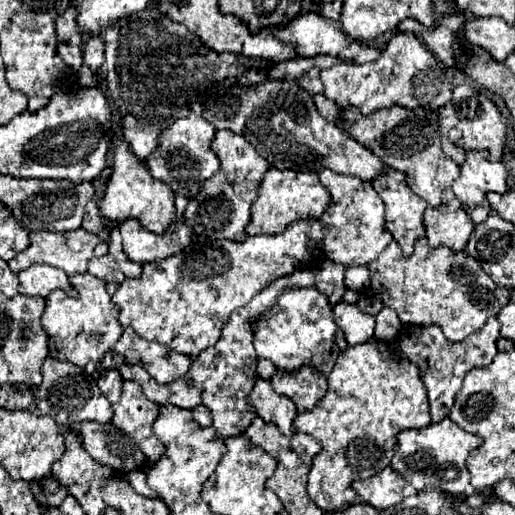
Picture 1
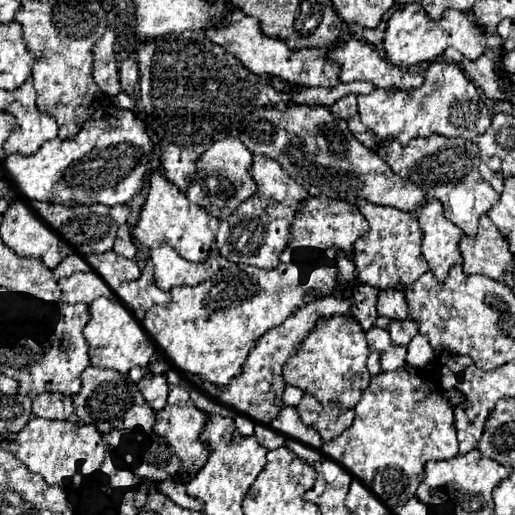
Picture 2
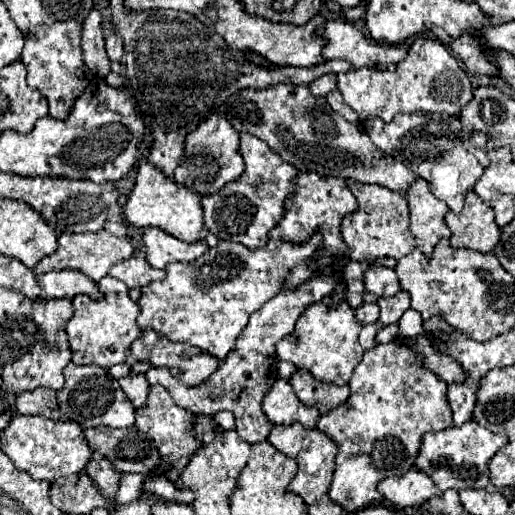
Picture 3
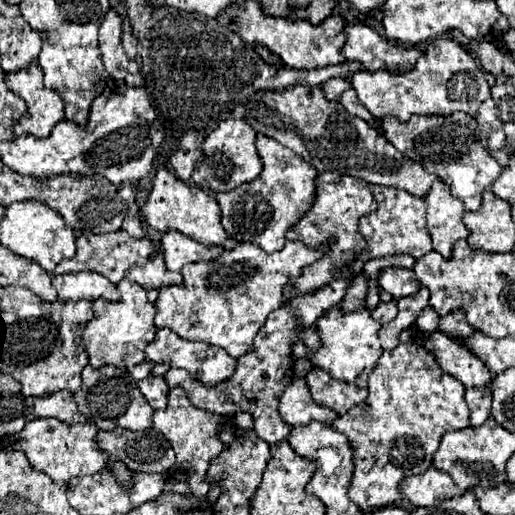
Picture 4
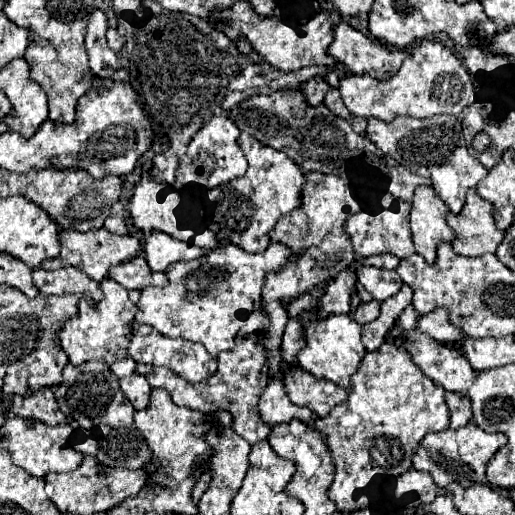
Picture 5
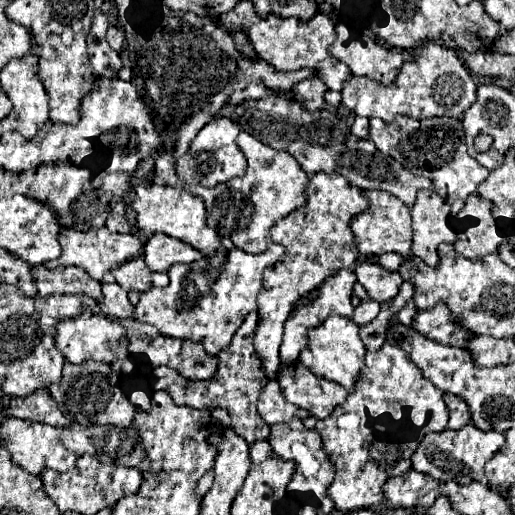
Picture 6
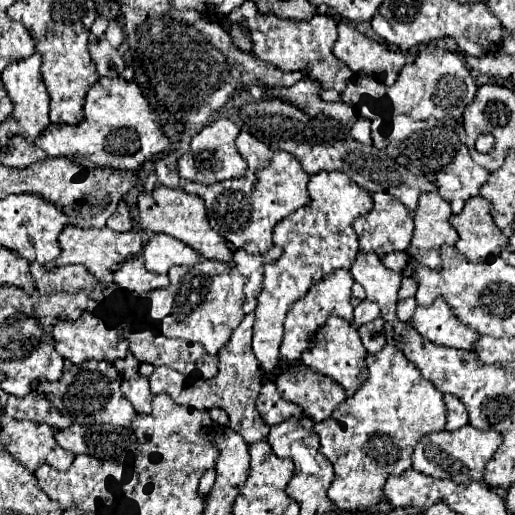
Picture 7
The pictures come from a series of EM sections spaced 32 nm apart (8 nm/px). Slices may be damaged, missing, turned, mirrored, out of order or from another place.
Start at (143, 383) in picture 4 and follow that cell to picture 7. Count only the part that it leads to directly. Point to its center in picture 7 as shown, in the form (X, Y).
(137, 390)

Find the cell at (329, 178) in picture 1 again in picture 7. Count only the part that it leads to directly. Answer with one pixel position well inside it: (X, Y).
(390, 226)

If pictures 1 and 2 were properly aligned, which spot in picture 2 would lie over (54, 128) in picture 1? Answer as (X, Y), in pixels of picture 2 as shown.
(85, 154)

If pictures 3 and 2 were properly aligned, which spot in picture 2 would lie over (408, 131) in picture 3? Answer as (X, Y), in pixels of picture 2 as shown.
(424, 156)

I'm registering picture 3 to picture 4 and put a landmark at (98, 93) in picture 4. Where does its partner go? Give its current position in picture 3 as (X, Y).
(82, 91)

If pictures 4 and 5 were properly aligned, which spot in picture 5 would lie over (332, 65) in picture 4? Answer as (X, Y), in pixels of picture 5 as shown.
(316, 65)

